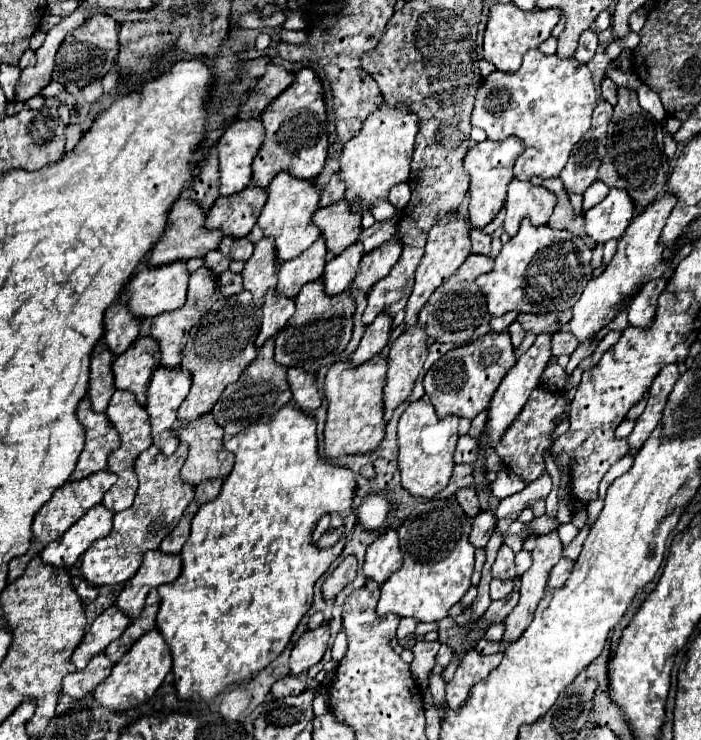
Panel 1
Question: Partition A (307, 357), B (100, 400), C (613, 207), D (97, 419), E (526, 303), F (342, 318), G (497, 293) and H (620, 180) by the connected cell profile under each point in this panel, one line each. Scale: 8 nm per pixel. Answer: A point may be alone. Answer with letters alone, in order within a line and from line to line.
A F
B
C
D
E G
H

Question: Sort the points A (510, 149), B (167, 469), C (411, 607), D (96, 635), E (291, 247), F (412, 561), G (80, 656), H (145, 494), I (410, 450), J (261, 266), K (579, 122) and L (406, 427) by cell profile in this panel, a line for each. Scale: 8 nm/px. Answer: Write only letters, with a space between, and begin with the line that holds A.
A
B H
C F
D G
E
I L
J
K

